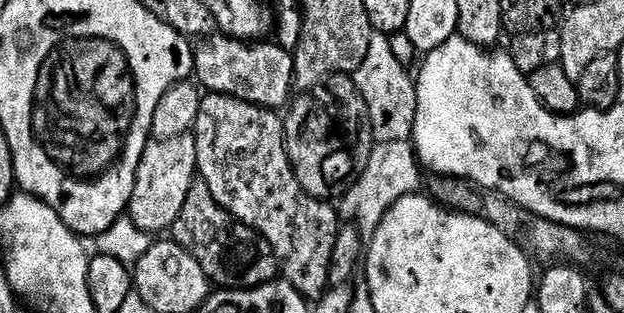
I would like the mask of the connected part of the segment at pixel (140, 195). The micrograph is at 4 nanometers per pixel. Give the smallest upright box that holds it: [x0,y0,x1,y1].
[127,133,198,229]

